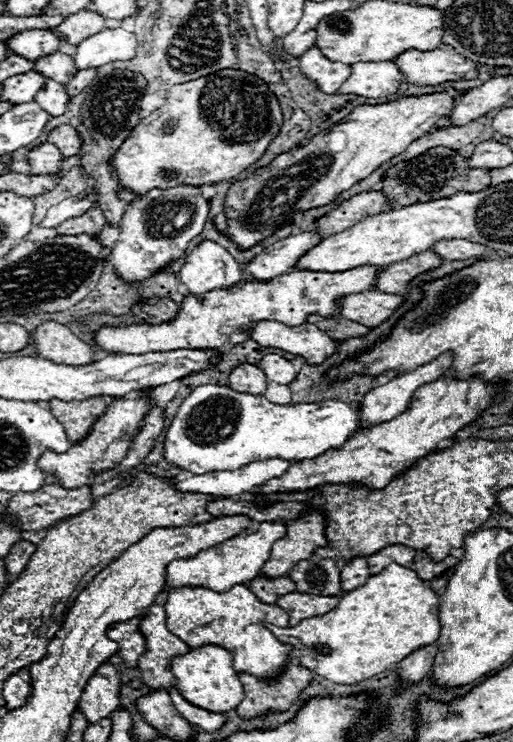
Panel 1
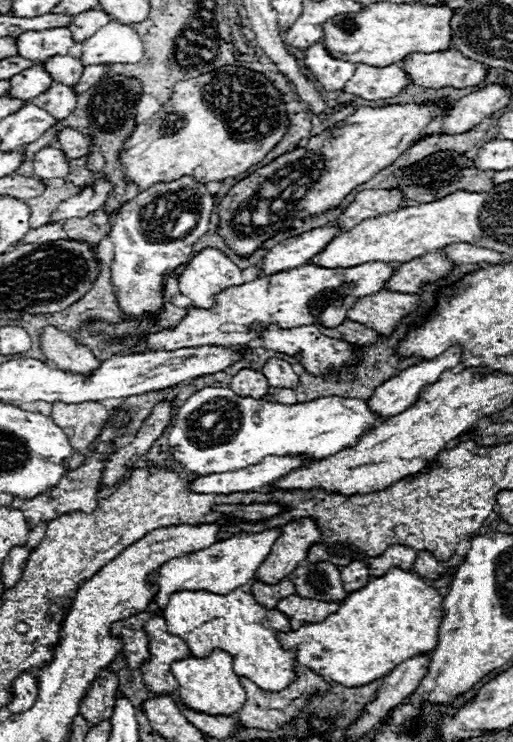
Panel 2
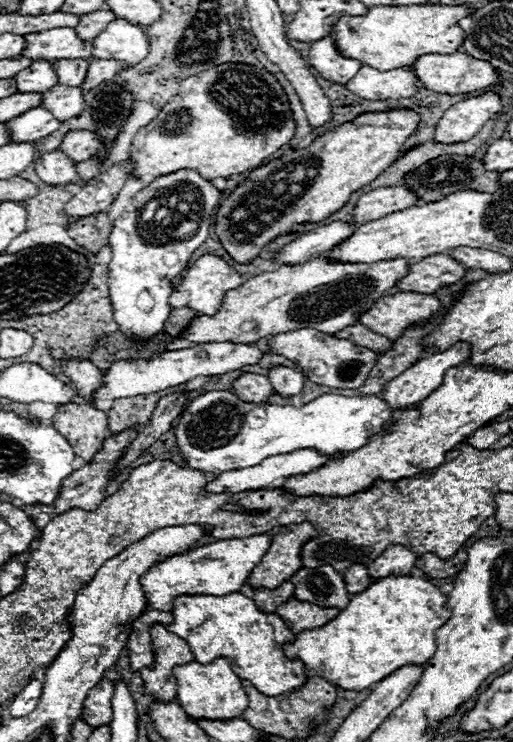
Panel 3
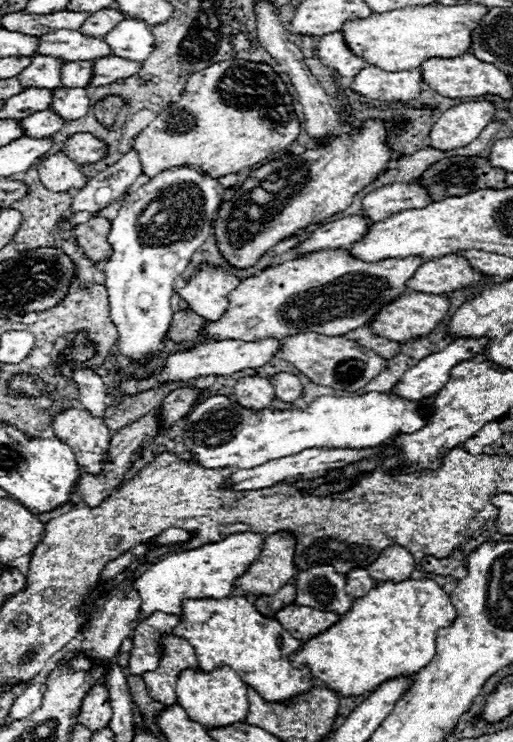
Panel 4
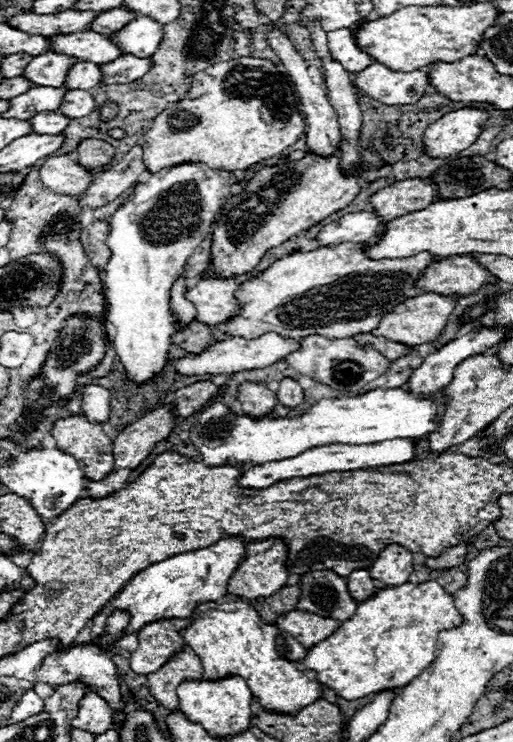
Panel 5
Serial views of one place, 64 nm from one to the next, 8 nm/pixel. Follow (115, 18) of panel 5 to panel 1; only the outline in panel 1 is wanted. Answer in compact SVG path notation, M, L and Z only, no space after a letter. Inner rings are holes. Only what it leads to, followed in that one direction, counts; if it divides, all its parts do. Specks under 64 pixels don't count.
M80 10L72 16L66 16L66 20L56 30L62 32L70 44L80 44L88 36L100 32L104 28L104 22L106 22L106 18L100 16L98 12Z

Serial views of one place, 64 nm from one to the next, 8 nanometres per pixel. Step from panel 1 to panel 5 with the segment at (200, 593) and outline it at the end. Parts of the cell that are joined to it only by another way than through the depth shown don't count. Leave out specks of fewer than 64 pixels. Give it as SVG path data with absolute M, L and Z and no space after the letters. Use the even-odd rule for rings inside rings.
M244 600L208 602L194 612L194 624L180 632L184 642L198 654L206 680L240 676L248 682L252 694L264 704L264 710L296 716L304 706L314 704L324 690L316 672L298 670L296 662L306 656L306 648L278 626L264 624L258 612Z

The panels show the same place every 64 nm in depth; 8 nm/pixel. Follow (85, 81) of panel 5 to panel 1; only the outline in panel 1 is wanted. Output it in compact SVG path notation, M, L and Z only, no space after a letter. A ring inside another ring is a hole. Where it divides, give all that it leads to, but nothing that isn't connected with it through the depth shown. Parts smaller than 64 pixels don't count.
M54 52L52 56L46 56L44 60L36 60L36 70L44 74L46 78L52 78L60 84L68 84L76 76L76 64L74 58L62 52Z

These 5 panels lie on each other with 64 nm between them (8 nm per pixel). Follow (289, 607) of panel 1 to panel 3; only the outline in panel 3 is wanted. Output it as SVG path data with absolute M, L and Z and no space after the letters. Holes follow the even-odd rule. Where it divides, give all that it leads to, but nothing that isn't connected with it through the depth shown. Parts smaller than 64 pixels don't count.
M288 600L276 608L276 614L288 624L292 634L300 634L302 630L312 630L328 624L332 618L338 616L336 608L320 608L316 604L300 602L300 600Z

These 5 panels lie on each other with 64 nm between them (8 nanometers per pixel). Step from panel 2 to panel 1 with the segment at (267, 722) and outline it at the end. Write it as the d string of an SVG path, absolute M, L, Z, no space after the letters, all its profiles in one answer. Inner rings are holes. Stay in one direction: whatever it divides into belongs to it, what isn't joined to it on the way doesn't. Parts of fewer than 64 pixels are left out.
M292 662L286 664L284 676L276 686L268 686L250 674L240 674L244 684L244 702L236 708L240 718L260 718L268 712L286 712L302 694L302 690L314 680L314 674Z

